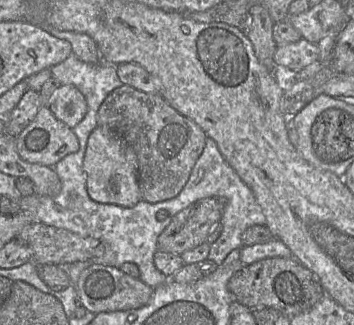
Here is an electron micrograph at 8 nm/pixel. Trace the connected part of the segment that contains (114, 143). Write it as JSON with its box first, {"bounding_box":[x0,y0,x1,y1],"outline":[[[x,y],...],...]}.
{"bounding_box":[83,127,142,207],"outline":[[[96,127],[89,135],[83,159],[89,197],[102,204],[133,207],[142,200],[133,149],[116,133]]]}

